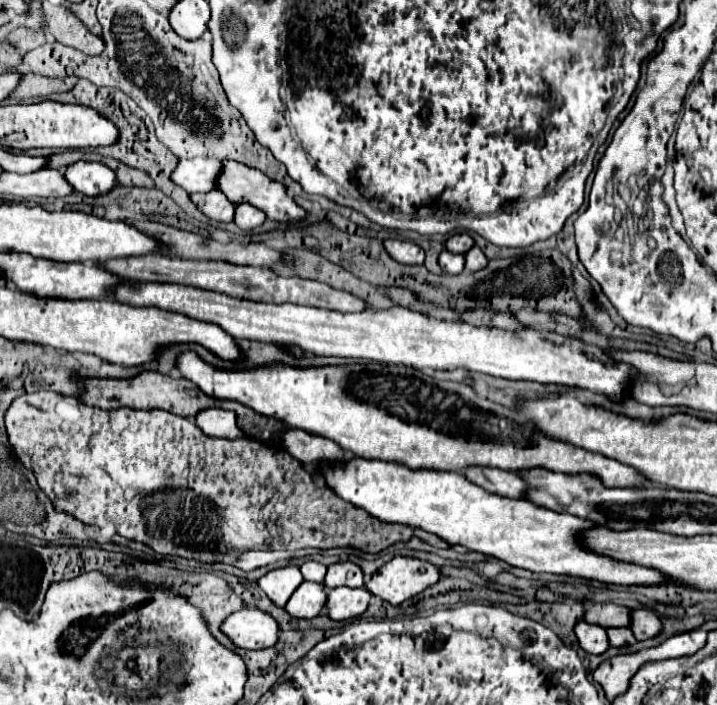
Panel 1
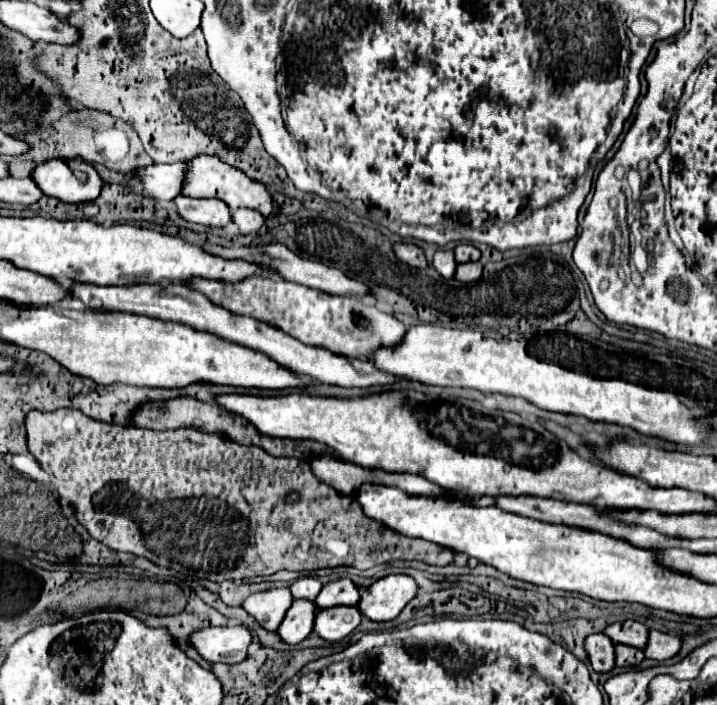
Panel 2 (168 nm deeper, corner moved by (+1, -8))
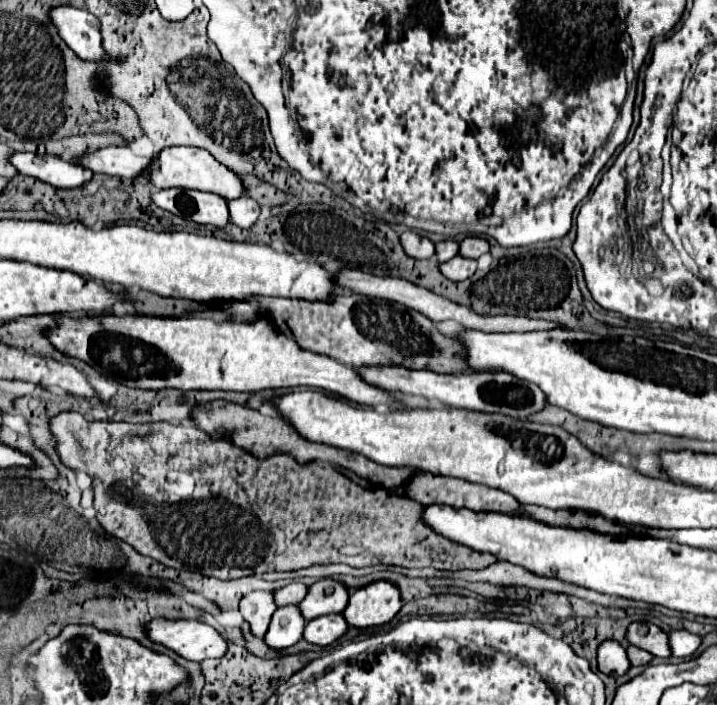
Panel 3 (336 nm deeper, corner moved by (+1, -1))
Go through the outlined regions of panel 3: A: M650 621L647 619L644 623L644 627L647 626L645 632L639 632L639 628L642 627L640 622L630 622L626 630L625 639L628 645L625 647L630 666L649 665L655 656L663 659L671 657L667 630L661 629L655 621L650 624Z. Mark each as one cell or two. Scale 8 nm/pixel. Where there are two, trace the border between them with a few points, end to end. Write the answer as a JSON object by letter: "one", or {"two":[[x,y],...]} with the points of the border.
{"A":{"two":[[628,645],[632,644],[641,647],[654,656]]}}

